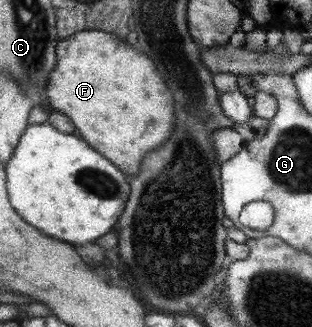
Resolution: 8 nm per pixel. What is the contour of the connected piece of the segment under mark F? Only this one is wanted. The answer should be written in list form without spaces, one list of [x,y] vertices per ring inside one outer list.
[[[83,30],[75,38],[67,38],[59,42],[59,68],[49,75],[47,80],[48,106],[63,113],[75,122],[75,128],[81,132],[95,150],[107,154],[111,162],[119,162],[117,166],[127,170],[128,176],[139,174],[139,162],[151,150],[159,148],[173,132],[175,122],[175,102],[170,87],[166,85],[157,64],[137,46],[133,47],[126,40],[117,38],[115,34],[99,30]]]

